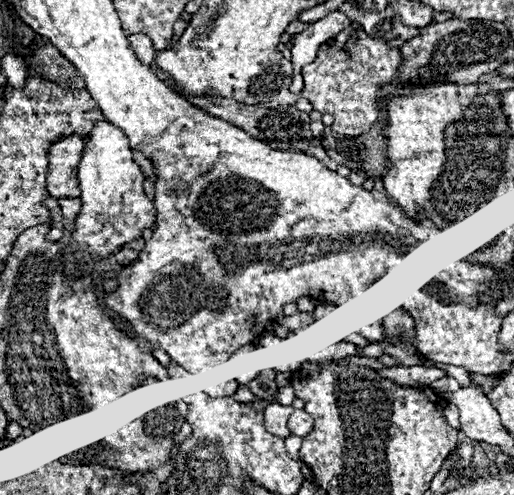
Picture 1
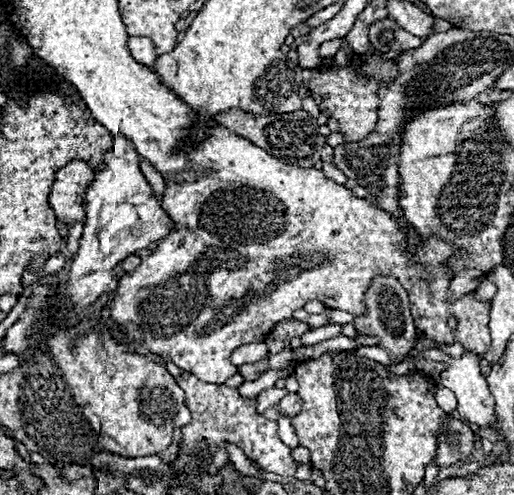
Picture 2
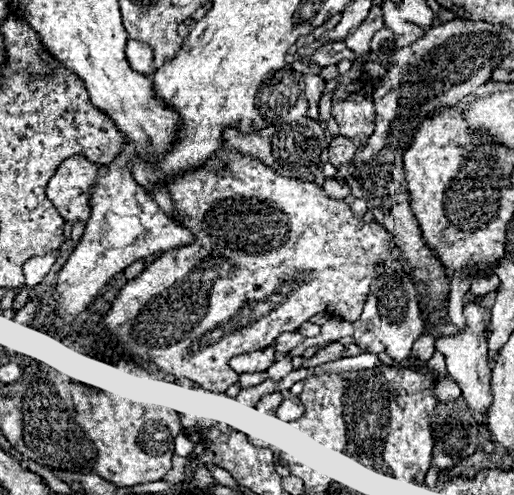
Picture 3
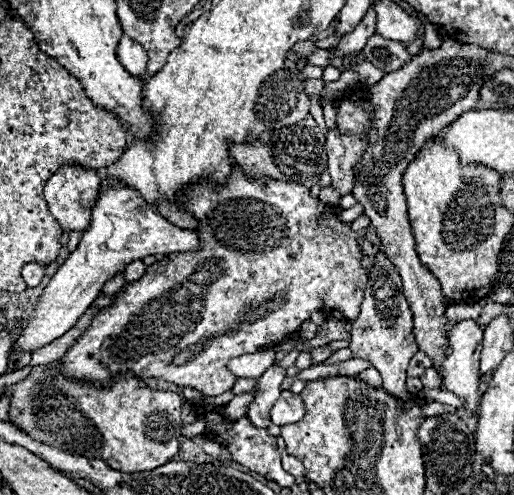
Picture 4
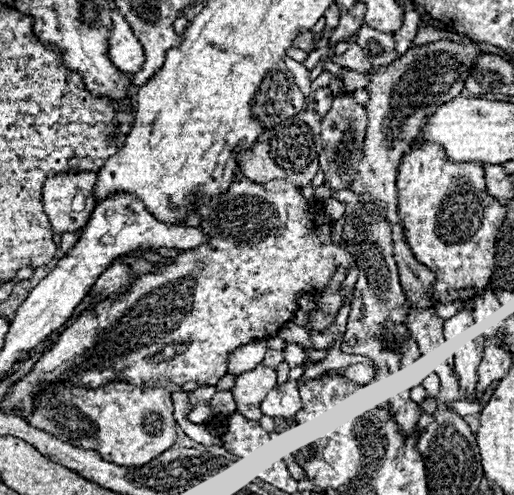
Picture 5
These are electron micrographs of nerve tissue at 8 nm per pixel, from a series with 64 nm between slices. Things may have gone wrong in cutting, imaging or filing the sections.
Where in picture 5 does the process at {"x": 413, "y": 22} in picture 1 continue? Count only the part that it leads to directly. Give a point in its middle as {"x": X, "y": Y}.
{"x": 384, "y": 13}

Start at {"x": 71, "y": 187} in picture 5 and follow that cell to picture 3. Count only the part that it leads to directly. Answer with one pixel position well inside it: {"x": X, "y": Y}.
{"x": 68, "y": 190}

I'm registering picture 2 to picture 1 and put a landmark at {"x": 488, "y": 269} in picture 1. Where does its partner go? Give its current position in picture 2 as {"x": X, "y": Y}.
{"x": 482, "y": 246}

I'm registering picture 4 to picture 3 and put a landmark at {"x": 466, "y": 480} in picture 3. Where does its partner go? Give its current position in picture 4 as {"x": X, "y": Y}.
{"x": 463, "y": 494}

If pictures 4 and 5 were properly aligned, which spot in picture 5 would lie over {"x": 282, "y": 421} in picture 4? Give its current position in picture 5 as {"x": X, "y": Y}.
{"x": 276, "y": 412}

